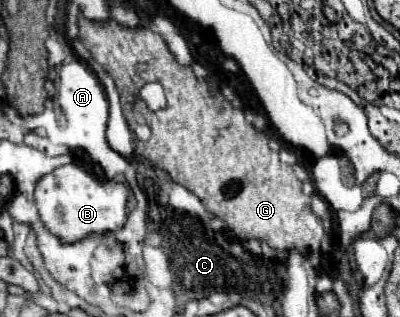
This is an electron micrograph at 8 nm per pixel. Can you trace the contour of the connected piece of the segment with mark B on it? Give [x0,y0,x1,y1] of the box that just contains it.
[34,163,128,245]

